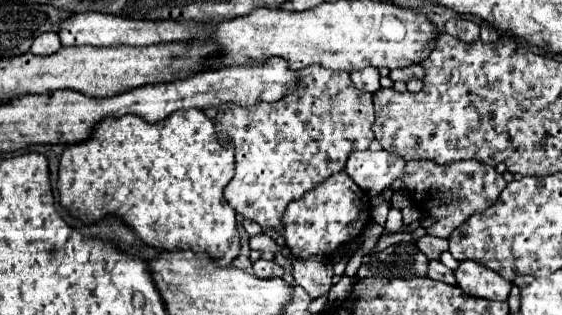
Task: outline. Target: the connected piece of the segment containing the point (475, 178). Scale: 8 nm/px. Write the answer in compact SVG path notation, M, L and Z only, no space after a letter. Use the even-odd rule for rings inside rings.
M419 159L419 161L407 161L405 169L407 173L401 181L405 183L405 189L409 191L411 203L417 209L421 209L421 213L435 219L435 223L427 227L427 233L441 239L449 239L453 229L457 229L463 221L467 221L475 211L483 211L491 207L507 185L503 175L497 173L495 167L479 163L475 159L447 163L447 165Z

